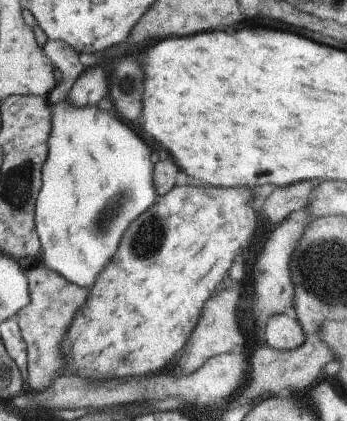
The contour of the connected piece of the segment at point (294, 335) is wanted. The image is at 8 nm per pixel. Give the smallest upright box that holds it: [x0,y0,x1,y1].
[265,313,306,350]

